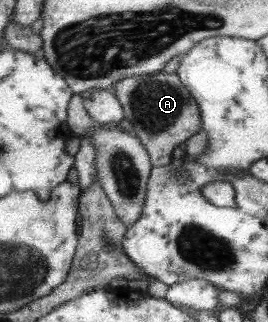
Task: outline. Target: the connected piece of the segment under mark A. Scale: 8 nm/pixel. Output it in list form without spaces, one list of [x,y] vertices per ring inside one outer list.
[[[159,71],[121,79],[113,84],[112,91],[122,104],[124,118],[132,124],[135,136],[149,153],[152,165],[171,164],[173,149],[202,130],[200,108],[177,73]]]

